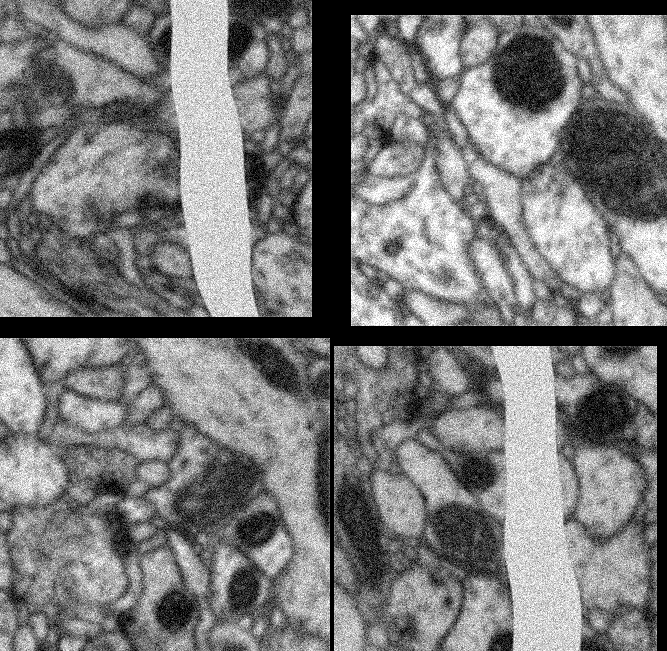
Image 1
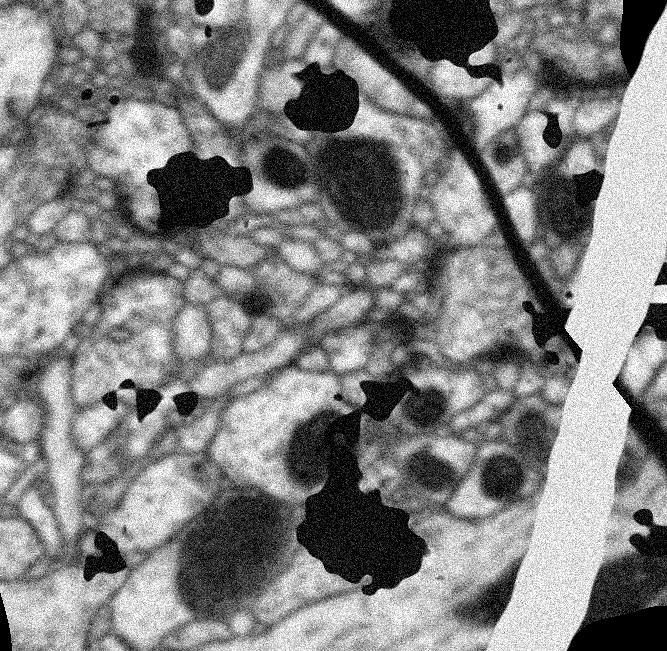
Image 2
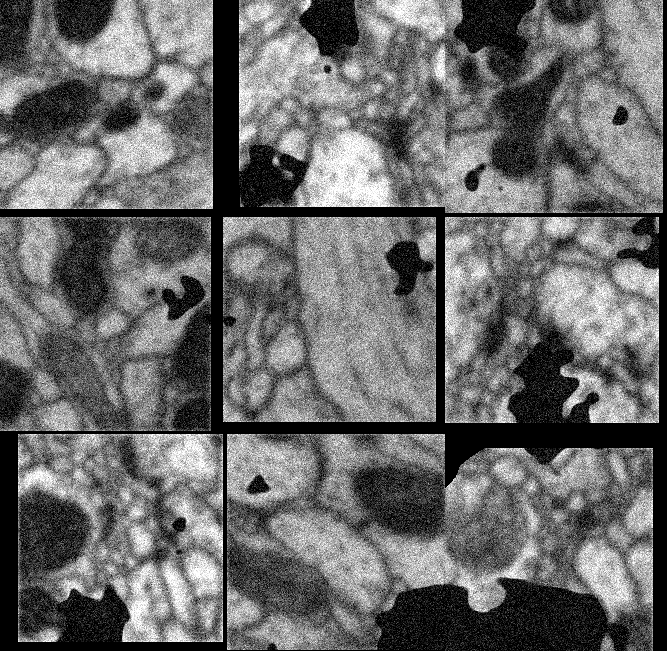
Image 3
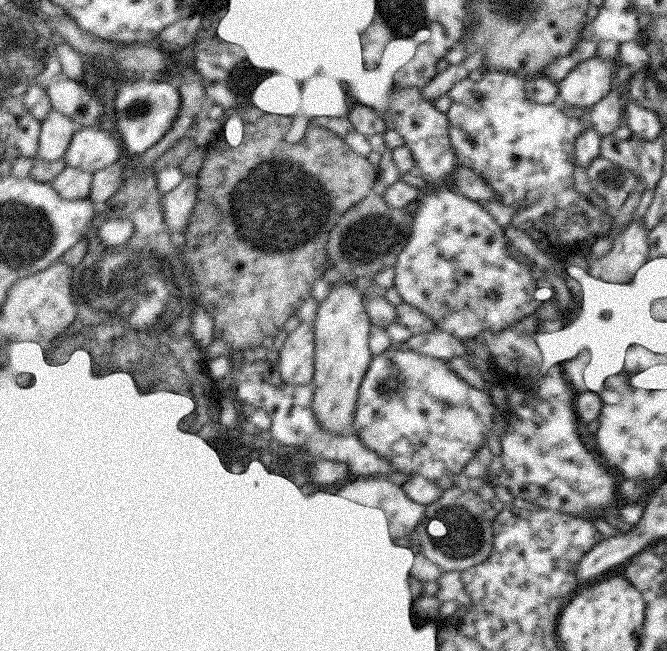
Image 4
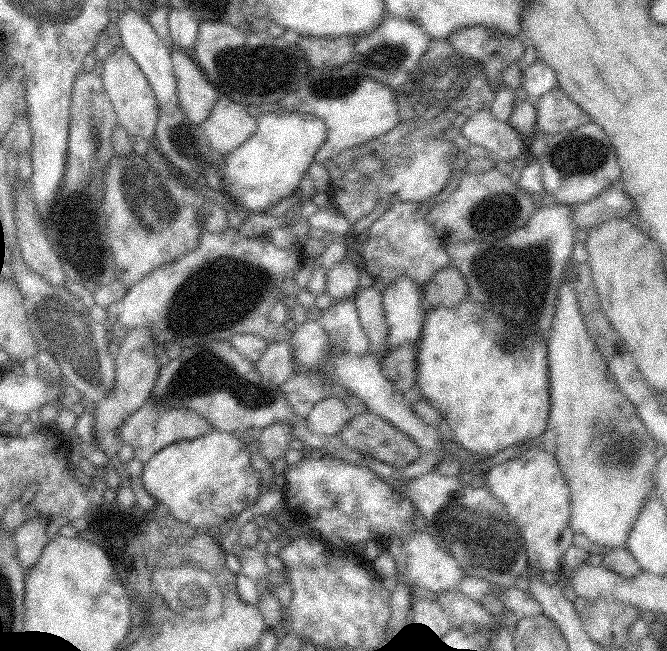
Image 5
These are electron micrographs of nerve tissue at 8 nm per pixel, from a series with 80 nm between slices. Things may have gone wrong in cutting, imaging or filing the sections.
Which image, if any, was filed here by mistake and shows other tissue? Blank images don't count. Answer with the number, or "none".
4

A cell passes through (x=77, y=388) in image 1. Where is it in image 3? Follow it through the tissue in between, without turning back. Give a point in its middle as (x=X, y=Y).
(x=254, y=265)

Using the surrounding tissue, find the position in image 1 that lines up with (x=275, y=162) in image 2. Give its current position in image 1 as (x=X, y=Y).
(x=161, y=54)

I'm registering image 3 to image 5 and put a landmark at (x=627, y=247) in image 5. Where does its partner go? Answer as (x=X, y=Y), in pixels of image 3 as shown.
(x=607, y=97)

